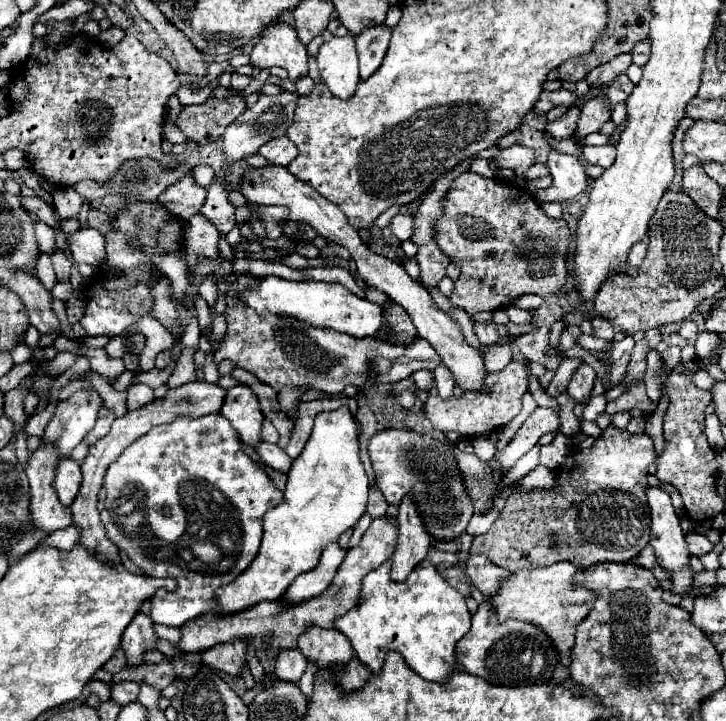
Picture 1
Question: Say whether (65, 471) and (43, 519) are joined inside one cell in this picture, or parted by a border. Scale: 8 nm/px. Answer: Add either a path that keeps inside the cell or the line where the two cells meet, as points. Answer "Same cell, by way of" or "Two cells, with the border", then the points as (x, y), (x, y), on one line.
Two cells, with the border (61, 457), (57, 461), (55, 467), (53, 487), (56, 491), (56, 494), (58, 495), (58, 498), (60, 499), (60, 502), (70, 507)

